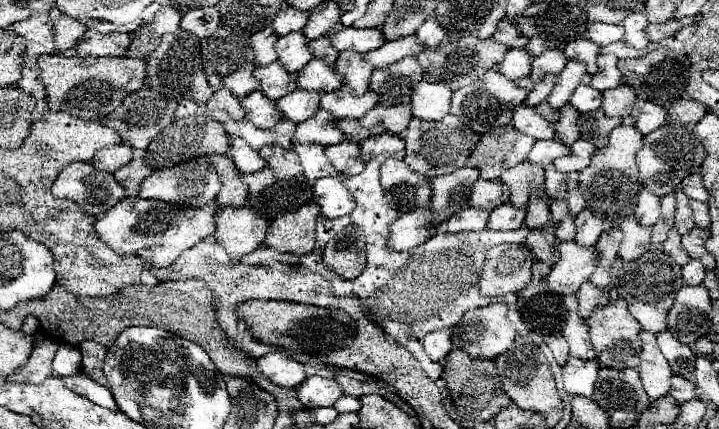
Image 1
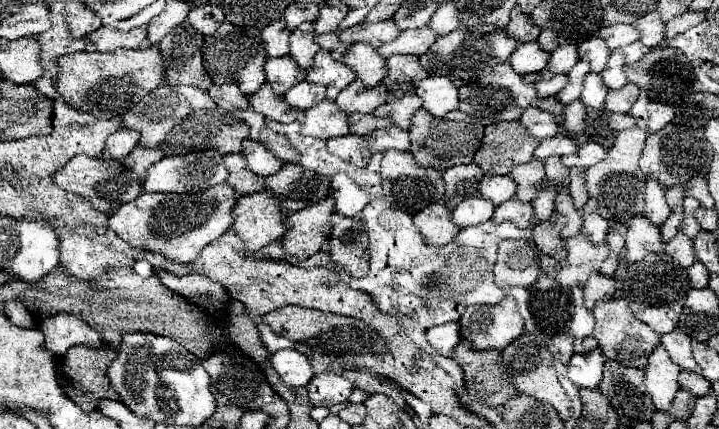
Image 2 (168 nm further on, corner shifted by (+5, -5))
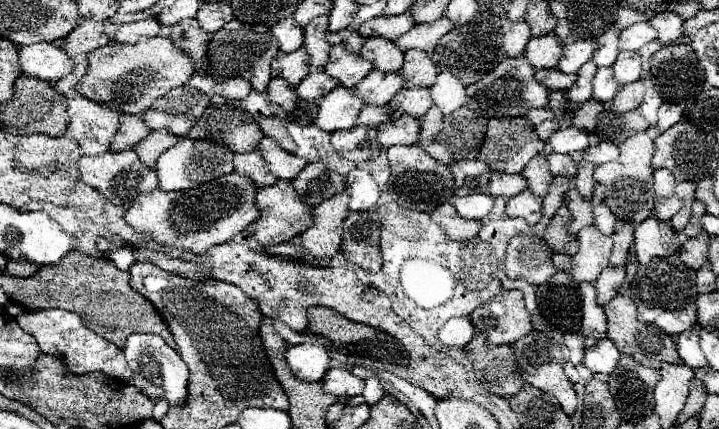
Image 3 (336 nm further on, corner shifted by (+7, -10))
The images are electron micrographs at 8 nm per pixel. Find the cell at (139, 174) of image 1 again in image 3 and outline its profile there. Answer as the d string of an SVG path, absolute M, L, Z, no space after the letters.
M165 129L151 131L141 143L135 145L135 151L147 167L155 167L159 155L163 151L167 151L167 147L173 147L177 141L179 141L179 137L173 135L171 131L165 131Z

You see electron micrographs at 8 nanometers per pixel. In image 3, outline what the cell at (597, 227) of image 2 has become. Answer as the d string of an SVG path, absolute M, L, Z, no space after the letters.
M601 201L593 207L593 215L595 215L595 227L603 233L609 235L609 207Z

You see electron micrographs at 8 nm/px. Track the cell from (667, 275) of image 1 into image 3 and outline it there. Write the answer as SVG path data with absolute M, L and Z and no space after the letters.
M677 255L653 259L651 263L639 267L629 293L637 305L637 317L641 323L651 323L661 327L669 335L679 335L681 331L691 329L697 323L697 283L695 271L689 269Z

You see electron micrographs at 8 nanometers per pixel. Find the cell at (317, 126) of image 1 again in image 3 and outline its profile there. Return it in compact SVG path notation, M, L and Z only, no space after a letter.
M339 85L329 95L319 99L319 115L315 125L329 133L355 127L361 107L363 103L357 99L357 95L353 95L353 89Z

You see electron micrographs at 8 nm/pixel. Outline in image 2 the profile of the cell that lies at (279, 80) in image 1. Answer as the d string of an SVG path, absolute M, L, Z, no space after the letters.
M289 56L269 58L265 62L265 68L263 70L265 70L265 76L267 76L267 84L279 96L283 96L291 86L295 86L301 80L305 80L305 70L297 68L295 62Z

